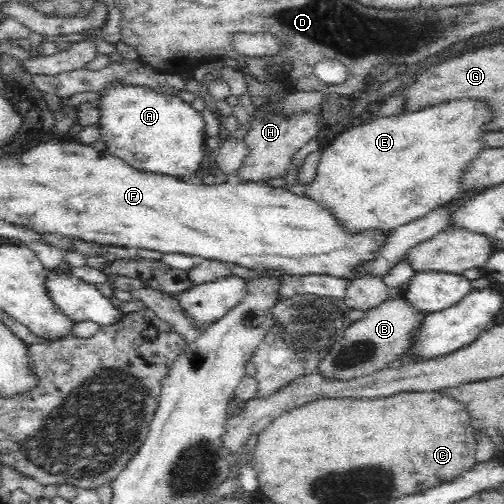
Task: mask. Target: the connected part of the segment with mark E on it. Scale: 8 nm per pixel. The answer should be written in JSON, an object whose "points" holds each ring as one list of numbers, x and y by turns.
{"points":[[456,100,456,102,448,102,444,106,430,106,426,110,418,110,418,112,402,112,402,114,392,116,378,116,372,118,359,126,352,126,344,131,340,136,335,138,334,142,322,150,318,166,316,166,316,176,310,182,305,194,303,195,310,200,314,200,316,204,320,204,324,210,328,210,332,214,334,224,344,233,350,233,352,237,358,237,360,233,380,232,390,233,391,230,402,226,403,224,415,221,417,218,426,216,431,210,442,207,446,202,451,202,458,196,457,191,460,190,460,172,464,170,464,166,472,160,472,156,478,154,483,148,480,145,480,136,484,134,484,129,480,126,484,124,484,118,488,118,488,112,484,109,484,105,473,100]]}

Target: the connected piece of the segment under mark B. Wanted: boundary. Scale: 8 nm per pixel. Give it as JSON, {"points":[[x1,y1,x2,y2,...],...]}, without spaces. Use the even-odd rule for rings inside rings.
{"points":[[402,298,388,300,373,307,364,318,353,322,344,332,344,337,317,363,316,370,328,381,343,381,360,378,388,367,394,359,400,358,408,348,409,335,413,327,425,318,417,313]]}

